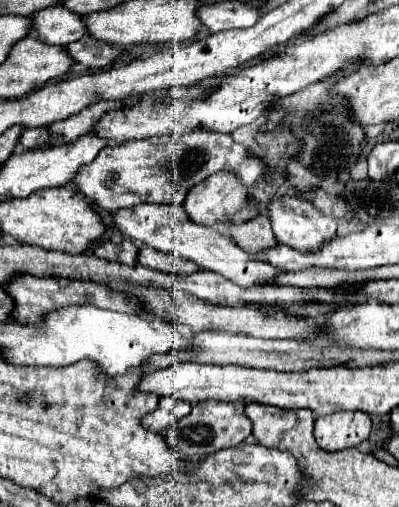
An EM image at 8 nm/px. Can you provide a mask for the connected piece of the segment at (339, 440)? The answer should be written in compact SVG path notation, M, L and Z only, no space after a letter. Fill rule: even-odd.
M340 412L328 414L314 422L314 438L326 452L358 446L368 440L372 420L364 412Z

